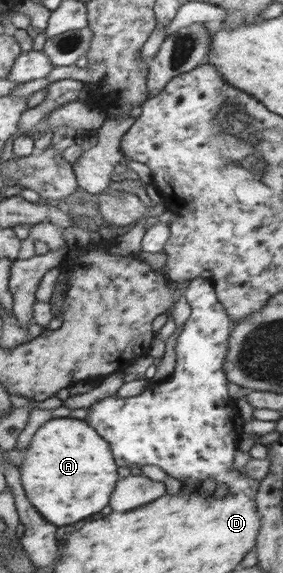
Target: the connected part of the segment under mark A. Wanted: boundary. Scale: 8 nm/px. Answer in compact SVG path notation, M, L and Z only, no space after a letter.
M70 417L50 418L36 431L28 449L22 481L40 517L60 527L74 525L84 517L98 513L108 505L108 497L116 483L116 463L102 437L86 425L85 420Z

